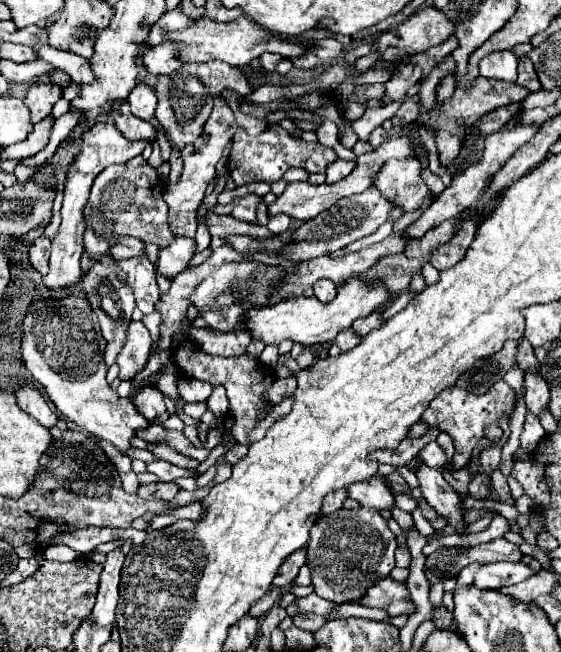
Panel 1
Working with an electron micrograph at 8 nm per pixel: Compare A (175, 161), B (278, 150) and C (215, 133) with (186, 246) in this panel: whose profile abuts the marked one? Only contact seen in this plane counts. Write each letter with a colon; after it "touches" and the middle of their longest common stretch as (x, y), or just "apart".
A: apart
B: apart
C: touches (185, 236)

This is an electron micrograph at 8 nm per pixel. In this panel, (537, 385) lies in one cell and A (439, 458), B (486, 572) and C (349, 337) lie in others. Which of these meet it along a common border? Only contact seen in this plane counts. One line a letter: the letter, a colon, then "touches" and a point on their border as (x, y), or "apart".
A: apart
B: apart
C: apart

